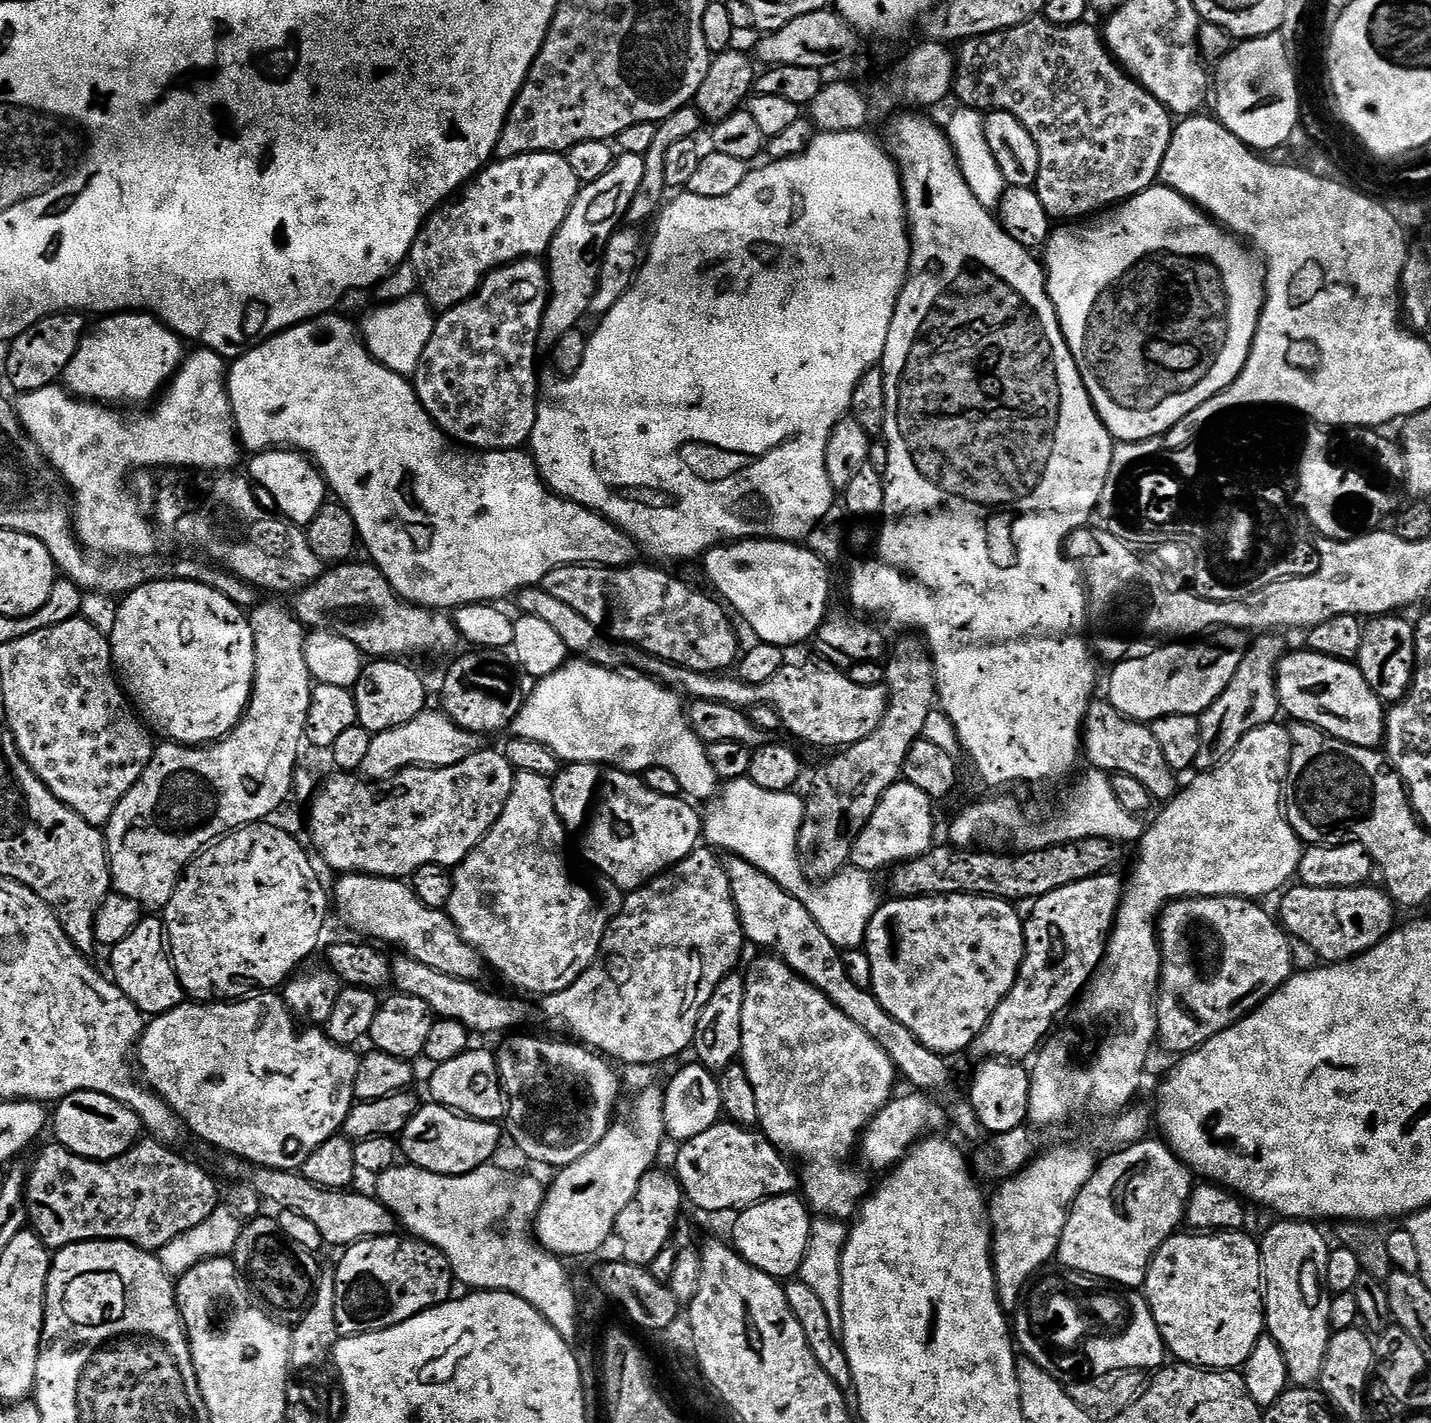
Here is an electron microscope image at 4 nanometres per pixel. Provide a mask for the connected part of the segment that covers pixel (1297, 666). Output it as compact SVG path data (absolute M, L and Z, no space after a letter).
M1311 650L1303 651L1289 651L1280 657L1274 669L1281 709L1285 713L1288 711L1293 721L1312 724L1335 740L1376 748L1384 739L1386 708L1366 678L1362 678L1359 668L1347 660L1335 660Z

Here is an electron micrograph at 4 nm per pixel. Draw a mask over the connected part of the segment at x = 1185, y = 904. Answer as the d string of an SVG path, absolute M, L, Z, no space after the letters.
M1190 896L1182 900L1173 900L1170 904L1164 905L1164 911L1158 917L1158 939L1162 959L1160 961L1160 982L1154 992L1156 1002L1156 1035L1159 1047L1164 1047L1168 1052L1183 1054L1193 1052L1195 1048L1201 1048L1214 1034L1228 1028L1237 1020L1241 1020L1248 1015L1266 993L1273 992L1280 988L1294 974L1294 961L1292 959L1293 941L1290 939L1283 927L1264 908L1259 908L1257 901L1252 898L1242 896Z

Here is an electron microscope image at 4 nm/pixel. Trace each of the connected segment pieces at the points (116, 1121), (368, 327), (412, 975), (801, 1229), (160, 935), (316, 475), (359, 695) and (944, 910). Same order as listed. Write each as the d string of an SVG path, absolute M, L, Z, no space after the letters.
M75 1092L62 1097L55 1108L50 1116L50 1128L56 1131L55 1143L87 1160L113 1160L129 1152L141 1139L138 1114L104 1092Z
M413 294L401 300L390 300L376 307L380 308L374 309L365 318L364 328L362 324L365 348L377 364L386 366L405 378L411 377L422 358L422 350L426 350L426 342L430 342L430 334L434 334L437 321L434 309L420 294Z
M397 955L391 961L391 975L394 977L395 991L405 996L422 998L430 1006L430 1010L439 1019L462 1022L469 1033L504 1032L511 1033L528 1016L528 1008L522 1001L507 1000L504 996L487 996L479 987L479 983L470 980L459 980L453 976L442 974L438 970L430 970L430 966L422 966L422 962L411 960L409 956Z
M799 1195L769 1196L743 1209L736 1218L731 1243L746 1263L777 1278L792 1278L799 1273L812 1225L810 1209Z
M145 915L117 944L111 945L112 972L111 979L134 1002L141 1014L149 1017L160 1016L179 1004L185 1003L186 993L180 985L176 967L172 965L170 949L166 943L164 922L159 915Z
M269 448L267 452L255 453L251 459L246 469L251 483L257 489L264 488L265 494L276 503L275 511L291 524L307 526L329 499L330 489L324 483L324 476L305 453L287 448Z
M376 658L365 663L354 691L358 706L358 723L361 728L373 734L405 724L419 712L425 711L424 699L428 696L423 678L408 662L401 662L396 658Z
M955 892L945 896L906 896L892 898L889 901L889 904L888 901L881 903L870 918L862 945L862 951L870 958L872 995L876 997L882 1010L886 1010L886 1014L890 1014L890 1018L902 1022L902 1026L906 1026L906 1030L910 1030L910 1034L914 1034L914 1038L918 1038L918 1042L922 1042L922 1046L934 1050L939 1056L952 1058L955 1052L960 1052L963 1048L964 1051L971 1049L972 1043L976 1041L976 1035L988 1025L992 1011L1006 998L1006 994L1012 989L1012 984L1016 980L1020 963L1024 957L1024 921L1021 913L1016 913L1012 909L1015 907L1007 900L999 900L993 896L970 896L967 892Z

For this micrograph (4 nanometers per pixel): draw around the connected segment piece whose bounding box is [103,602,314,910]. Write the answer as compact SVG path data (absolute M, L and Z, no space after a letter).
M257 603L248 616L254 634L254 676L252 697L240 720L220 740L211 744L189 746L164 742L152 753L152 760L133 788L118 802L103 829L108 844L108 865L112 871L112 887L134 898L148 910L163 910L181 872L213 841L248 824L267 821L271 812L284 804L292 792L292 777L298 771L296 759L306 730L306 714L310 710L313 678L306 666L304 653L305 625L295 611L284 604Z

